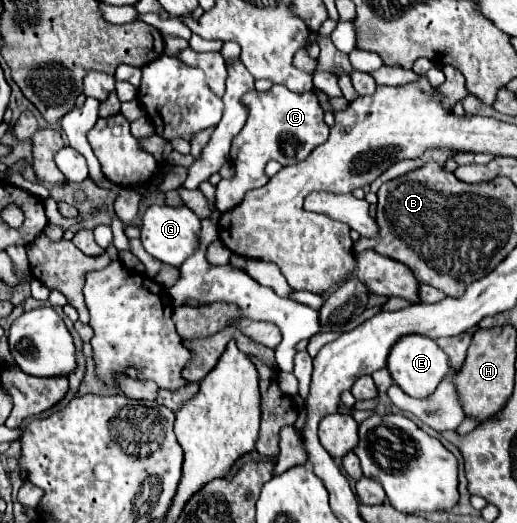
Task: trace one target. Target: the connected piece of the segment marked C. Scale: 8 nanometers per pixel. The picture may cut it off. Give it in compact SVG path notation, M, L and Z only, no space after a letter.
M275 86L269 92L249 92L249 96L245 96L245 104L249 104L249 118L231 148L235 176L217 184L217 206L221 212L235 208L243 200L245 192L267 182L263 168L269 160L277 160L283 166L297 164L329 138L329 126L323 120L323 108L315 92L295 94L285 86Z

